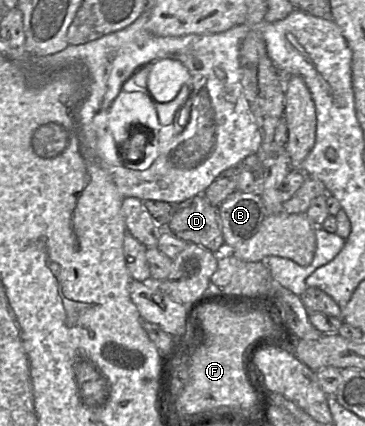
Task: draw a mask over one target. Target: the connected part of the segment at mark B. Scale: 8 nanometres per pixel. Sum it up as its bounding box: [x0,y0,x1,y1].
[218,191,268,247]

